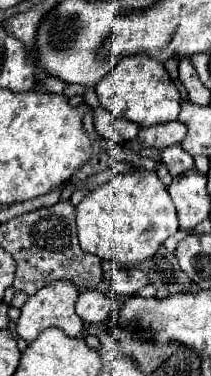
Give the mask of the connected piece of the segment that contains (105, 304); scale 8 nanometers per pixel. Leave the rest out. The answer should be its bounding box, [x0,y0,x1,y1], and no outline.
[75,290,111,322]

